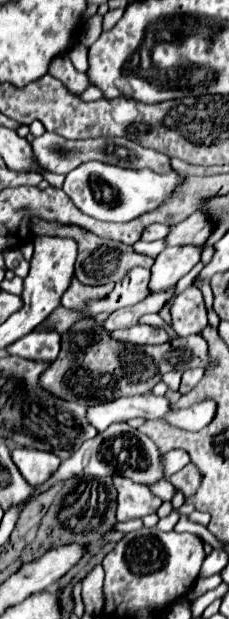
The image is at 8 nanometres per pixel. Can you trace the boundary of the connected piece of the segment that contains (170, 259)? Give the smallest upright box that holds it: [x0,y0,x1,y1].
[149,246,201,292]

